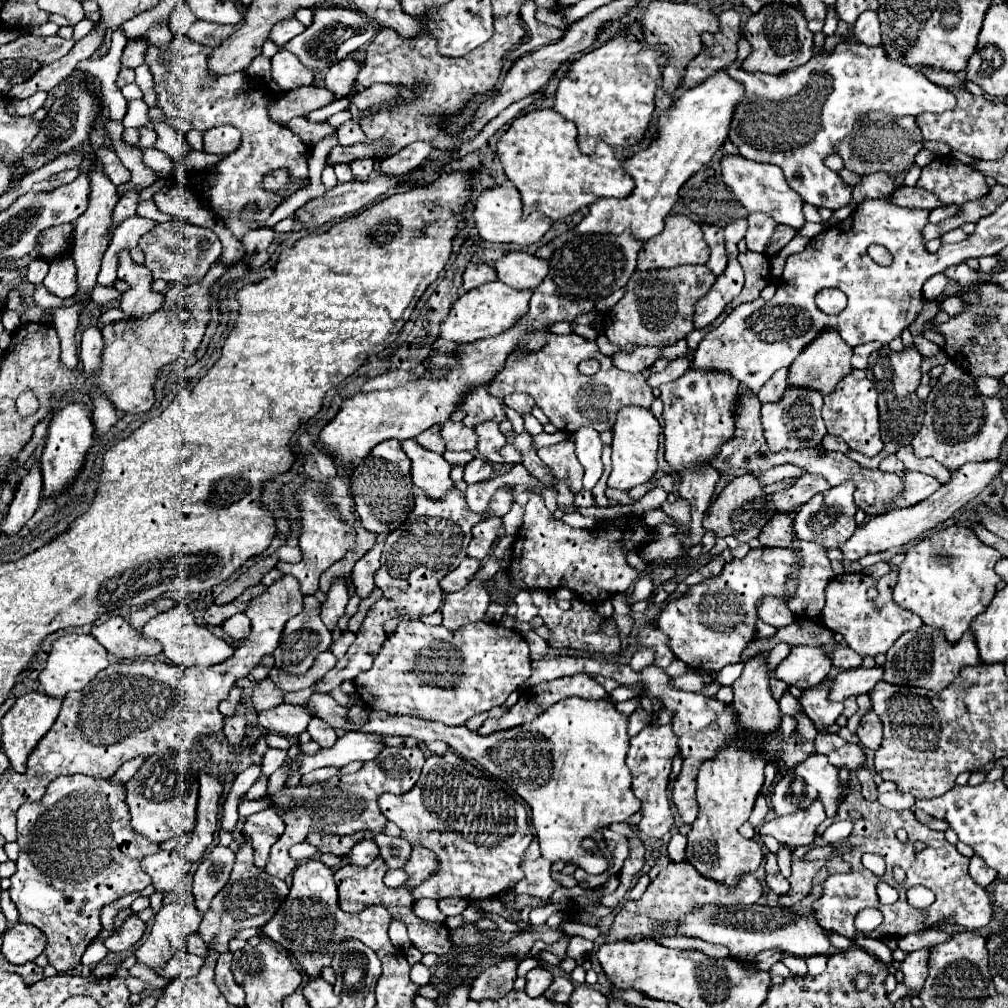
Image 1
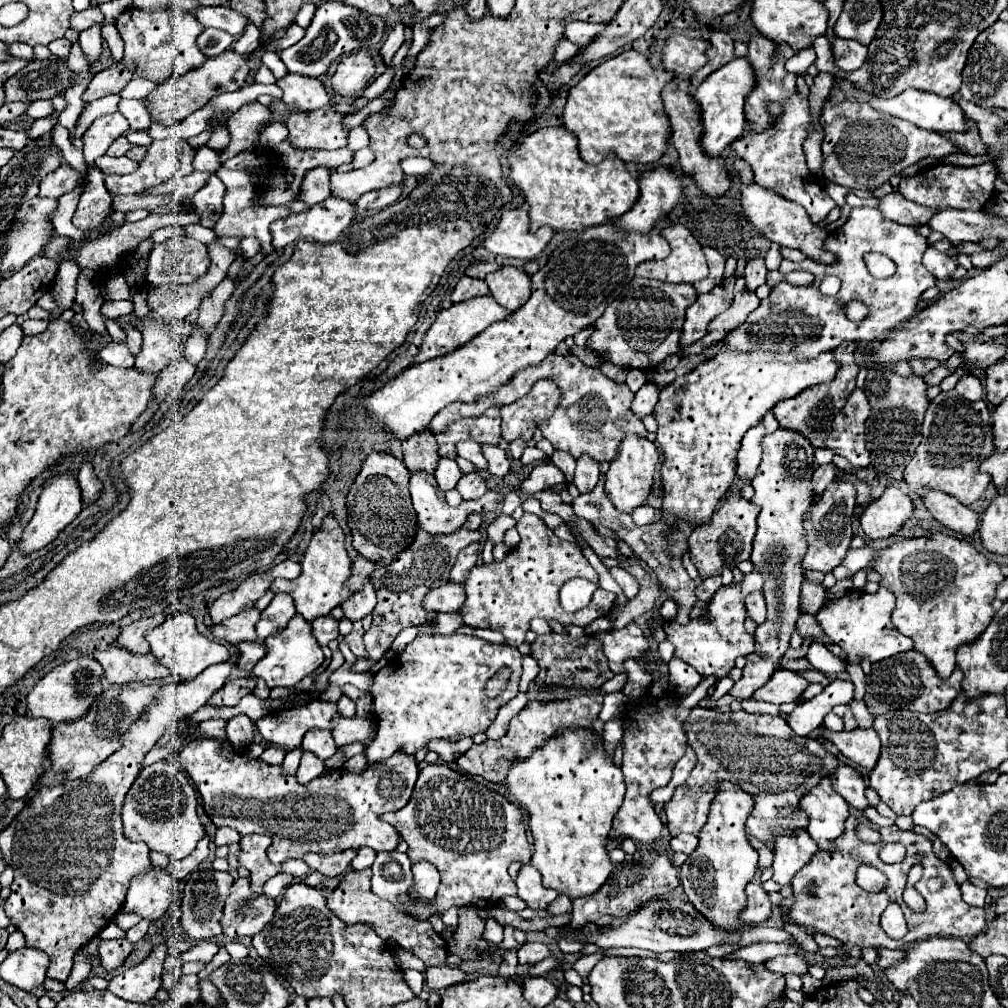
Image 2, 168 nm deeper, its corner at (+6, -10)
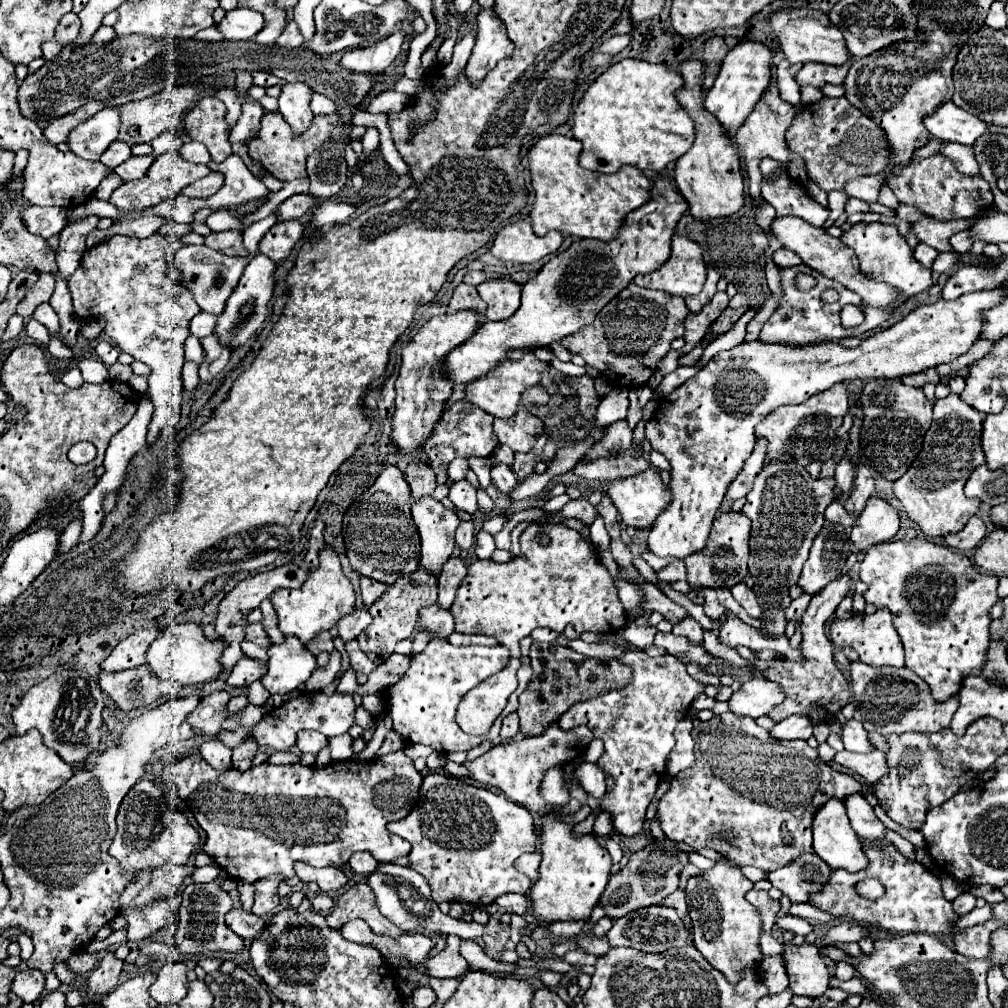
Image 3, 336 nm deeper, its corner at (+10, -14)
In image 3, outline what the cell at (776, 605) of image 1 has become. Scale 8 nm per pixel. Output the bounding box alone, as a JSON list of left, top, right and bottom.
[730,582,762,618]

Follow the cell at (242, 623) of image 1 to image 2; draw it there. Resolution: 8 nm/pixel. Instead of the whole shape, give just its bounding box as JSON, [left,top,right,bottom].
[238,640,266,672]

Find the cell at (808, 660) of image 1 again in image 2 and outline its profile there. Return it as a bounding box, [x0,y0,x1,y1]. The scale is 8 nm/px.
[754,670,810,704]

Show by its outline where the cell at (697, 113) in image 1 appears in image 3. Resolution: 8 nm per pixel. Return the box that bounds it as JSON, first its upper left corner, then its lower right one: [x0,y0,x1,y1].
[704,40,772,130]

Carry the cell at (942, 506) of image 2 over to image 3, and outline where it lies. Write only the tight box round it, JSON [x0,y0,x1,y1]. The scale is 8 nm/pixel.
[944,516,986,550]

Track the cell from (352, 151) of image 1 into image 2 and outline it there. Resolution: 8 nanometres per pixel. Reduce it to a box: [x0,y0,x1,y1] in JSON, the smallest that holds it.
[302,166,330,206]

